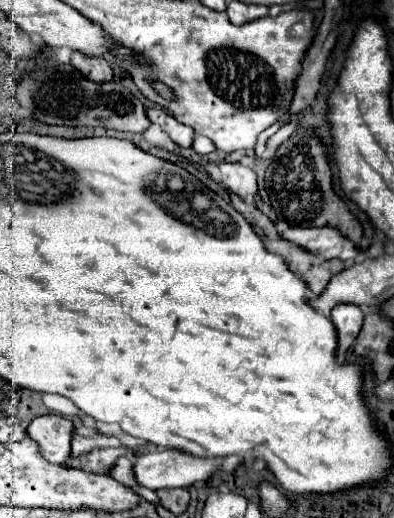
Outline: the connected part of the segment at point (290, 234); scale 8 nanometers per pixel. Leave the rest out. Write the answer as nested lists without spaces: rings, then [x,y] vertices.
[[[289,228],[281,234],[281,238],[299,244],[315,256],[323,256],[325,260],[339,258],[343,262],[353,262],[361,256],[353,242],[347,240],[337,228]]]

